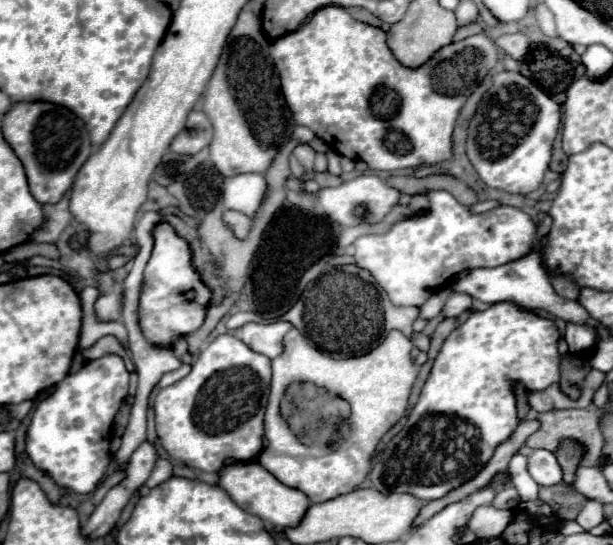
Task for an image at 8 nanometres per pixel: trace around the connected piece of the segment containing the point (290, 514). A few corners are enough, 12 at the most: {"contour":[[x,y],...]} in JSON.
{"contour":[[259,462],[219,470],[217,482],[265,524],[297,526],[309,498]]}

